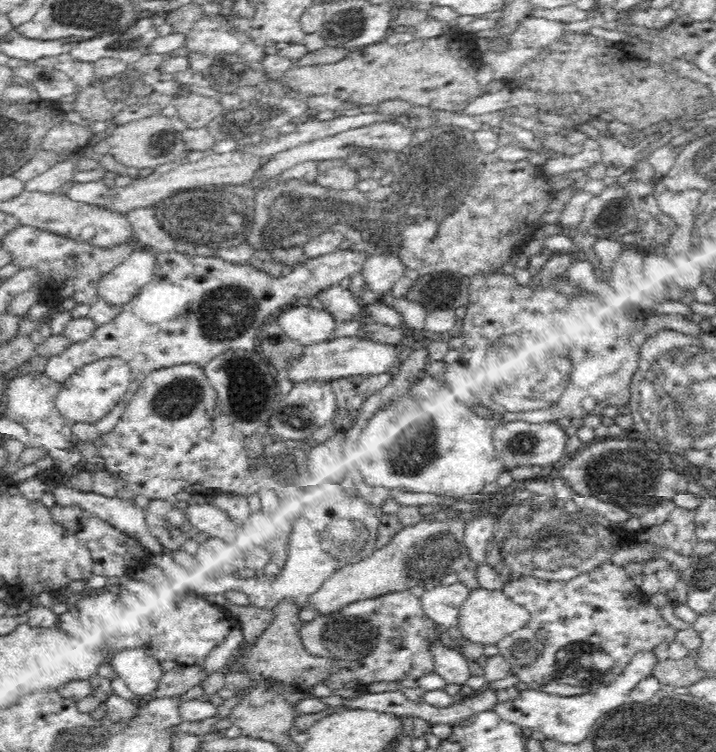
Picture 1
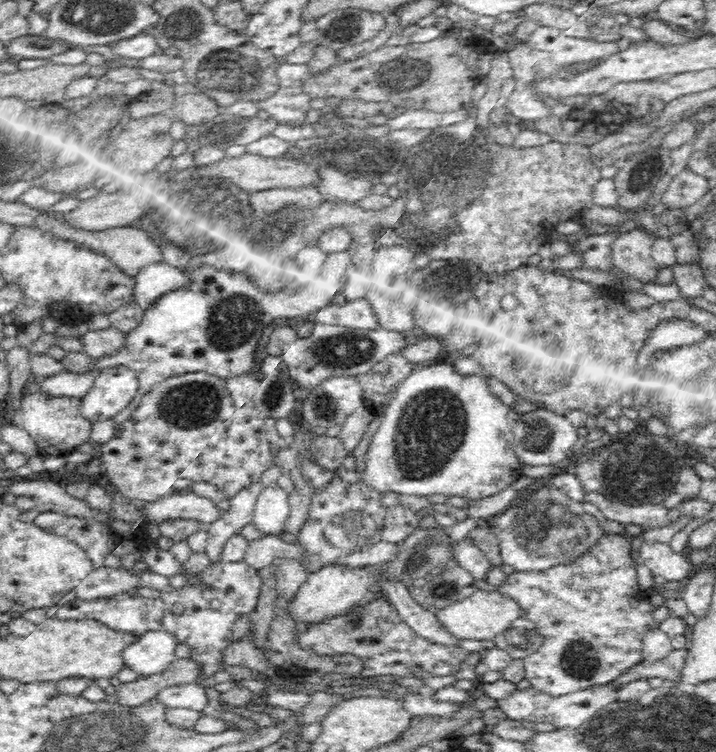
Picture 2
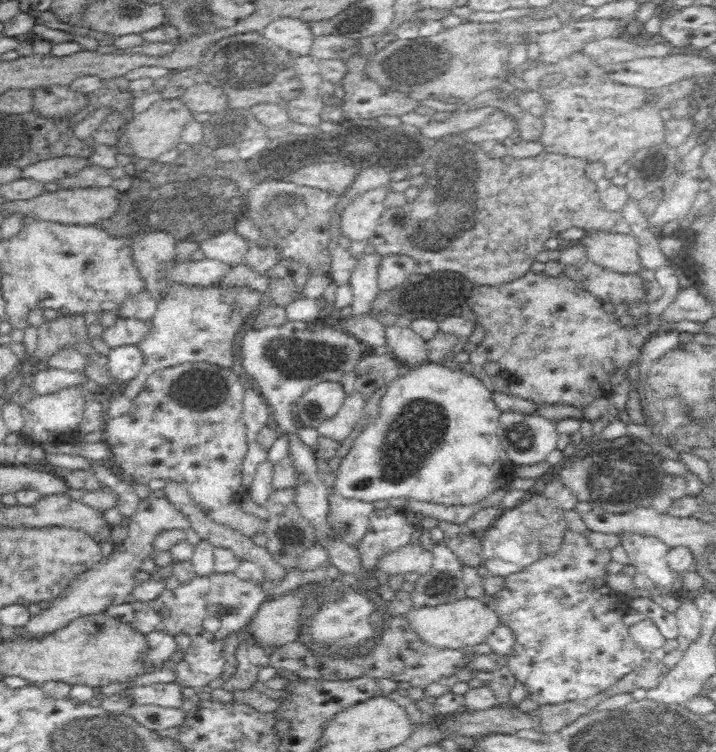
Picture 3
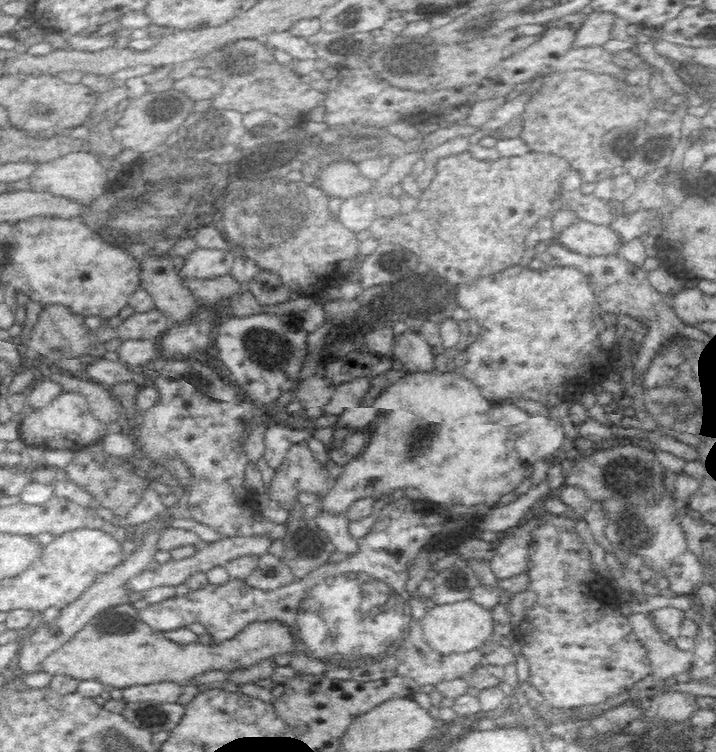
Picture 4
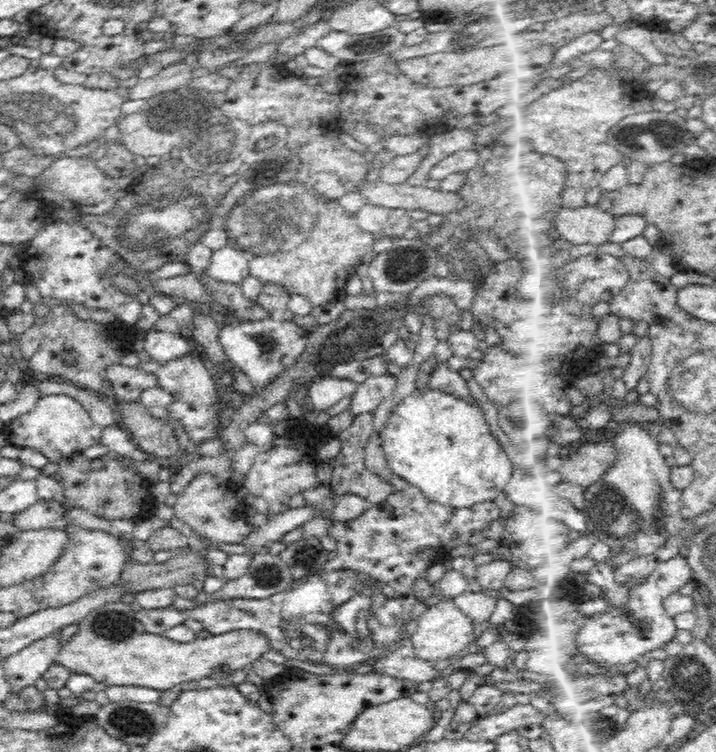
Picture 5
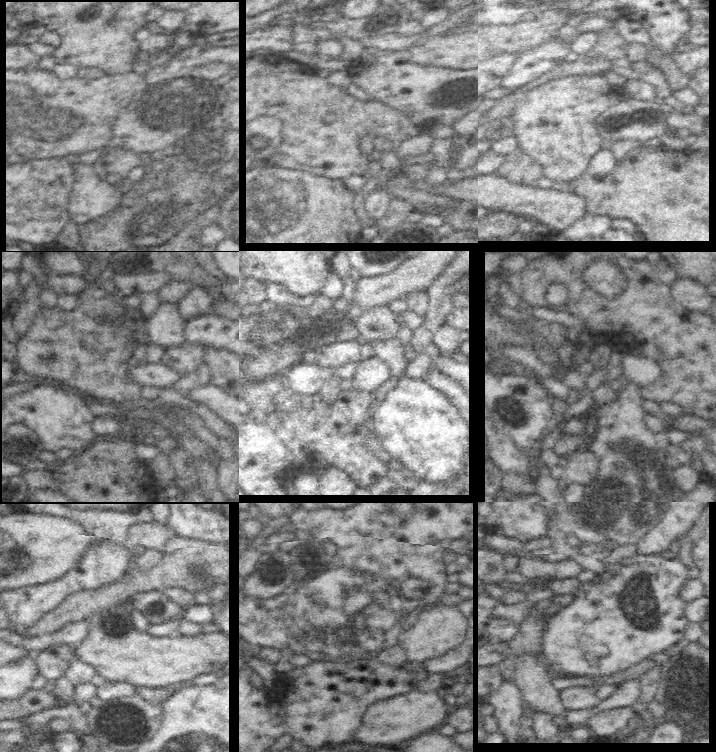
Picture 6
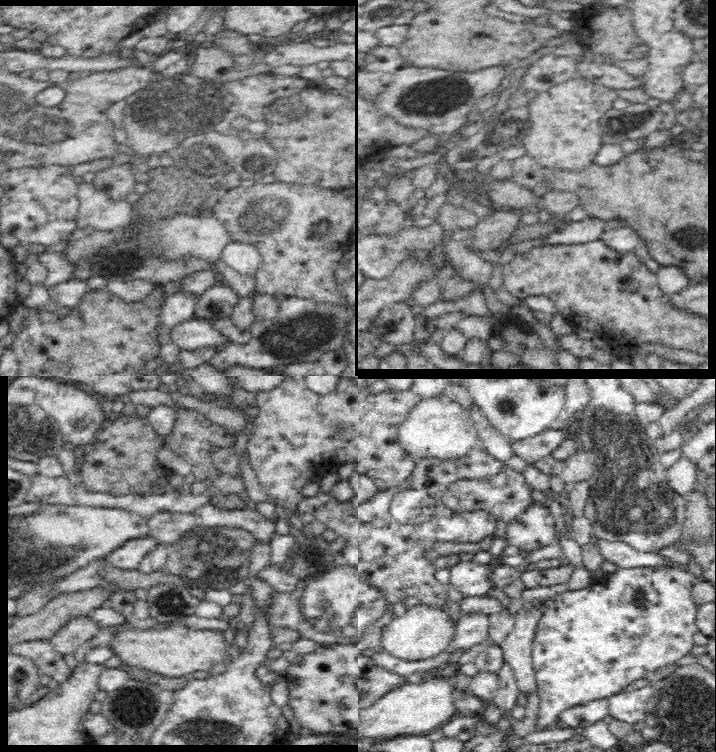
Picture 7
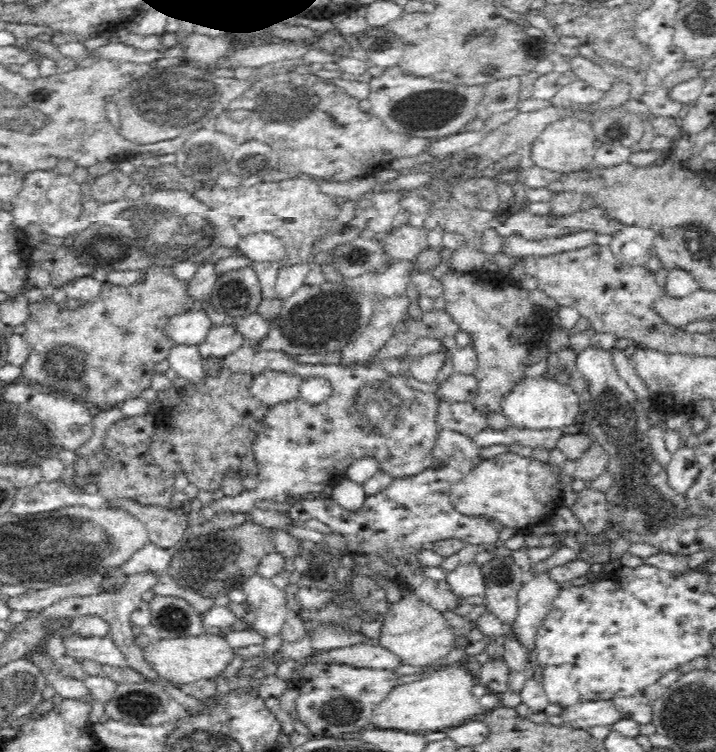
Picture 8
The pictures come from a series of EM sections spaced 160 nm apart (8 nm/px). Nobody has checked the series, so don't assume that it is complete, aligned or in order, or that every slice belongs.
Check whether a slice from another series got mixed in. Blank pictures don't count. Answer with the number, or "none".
none

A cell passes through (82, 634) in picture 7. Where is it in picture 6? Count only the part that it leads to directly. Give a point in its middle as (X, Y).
(118, 651)

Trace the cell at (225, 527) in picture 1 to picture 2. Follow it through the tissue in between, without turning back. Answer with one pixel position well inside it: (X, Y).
(197, 508)

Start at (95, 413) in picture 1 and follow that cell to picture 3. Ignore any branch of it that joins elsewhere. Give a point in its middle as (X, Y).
(124, 364)

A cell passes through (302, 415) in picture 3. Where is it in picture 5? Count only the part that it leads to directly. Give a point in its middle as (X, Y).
(325, 391)

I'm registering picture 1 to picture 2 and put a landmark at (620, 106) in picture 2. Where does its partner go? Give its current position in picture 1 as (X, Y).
(605, 118)

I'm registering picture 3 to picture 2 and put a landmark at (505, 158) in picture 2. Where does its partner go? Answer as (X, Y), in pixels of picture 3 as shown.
(503, 169)

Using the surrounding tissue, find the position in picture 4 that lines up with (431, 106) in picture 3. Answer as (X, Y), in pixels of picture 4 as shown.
(421, 105)

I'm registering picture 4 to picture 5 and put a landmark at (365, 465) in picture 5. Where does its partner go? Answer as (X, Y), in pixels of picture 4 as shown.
(374, 462)

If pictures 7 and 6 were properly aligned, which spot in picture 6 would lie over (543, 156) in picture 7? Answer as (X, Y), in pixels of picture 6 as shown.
(536, 152)

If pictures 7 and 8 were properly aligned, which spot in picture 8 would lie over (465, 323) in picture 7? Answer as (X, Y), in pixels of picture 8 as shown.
(481, 330)

